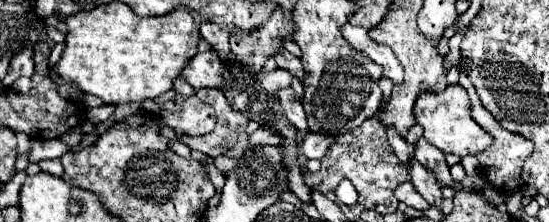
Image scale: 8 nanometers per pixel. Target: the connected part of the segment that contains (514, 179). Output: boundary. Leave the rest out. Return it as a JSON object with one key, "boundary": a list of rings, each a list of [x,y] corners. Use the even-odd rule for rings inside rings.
{"boundary":[[[461,75],[461,77],[459,77],[459,85],[465,87],[467,93],[469,93],[469,97],[471,97],[471,103],[473,103],[473,107],[471,107],[471,117],[473,117],[485,131],[489,131],[489,133],[495,137],[493,145],[479,153],[479,175],[481,175],[483,179],[487,179],[493,187],[497,187],[501,193],[513,193],[513,191],[521,189],[521,185],[523,185],[523,179],[521,179],[523,163],[525,163],[525,159],[533,153],[533,143],[531,143],[529,139],[521,137],[521,135],[515,135],[515,133],[509,133],[507,129],[503,129],[501,123],[499,123],[497,119],[493,119],[493,117],[489,115],[489,111],[485,111],[485,107],[481,107],[481,101],[479,101],[475,89],[471,87],[473,83],[469,81],[469,77]]]}

